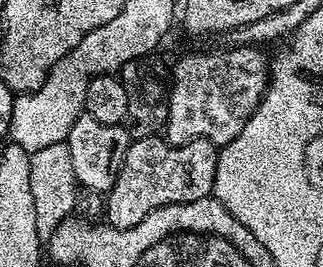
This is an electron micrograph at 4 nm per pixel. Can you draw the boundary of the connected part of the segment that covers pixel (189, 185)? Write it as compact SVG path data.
M164 137L132 139L127 148L127 156L121 165L119 176L115 184L107 191L109 203L105 206L105 214L108 225L126 230L135 228L139 220L143 220L151 212L155 212L164 206L184 206L186 202L198 202L210 197L215 184L215 172L217 171L218 147L205 138L192 138L187 144L173 146L165 141Z

